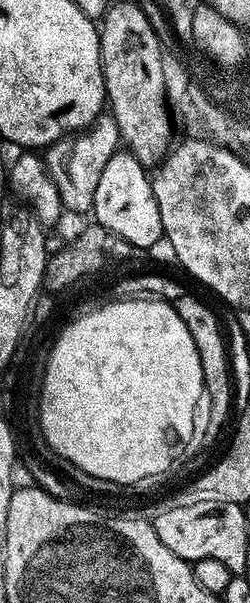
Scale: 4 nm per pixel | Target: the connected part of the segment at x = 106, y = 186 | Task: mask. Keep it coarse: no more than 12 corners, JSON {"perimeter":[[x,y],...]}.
{"perimeter":[[116,152],[97,184],[94,221],[150,251],[165,215],[148,171]]}

